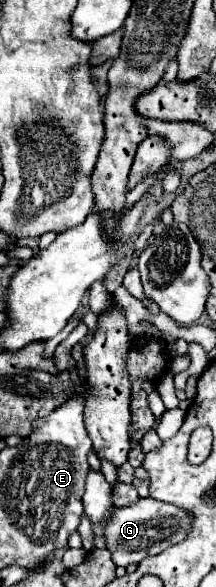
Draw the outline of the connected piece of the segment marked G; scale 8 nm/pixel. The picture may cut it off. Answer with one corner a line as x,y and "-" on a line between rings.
147,497
127,507
115,507
109,521
103,527
103,535
115,565
127,567
131,563
139,563
147,555
157,555
163,549
171,547
173,543
183,541
191,529
191,521
193,517
183,509
177,509
175,505

